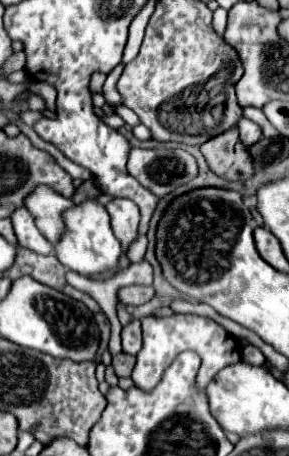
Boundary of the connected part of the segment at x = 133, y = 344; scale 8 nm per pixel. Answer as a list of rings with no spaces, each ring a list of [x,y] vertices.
[[[133,320],[131,324],[127,324],[121,332],[121,340],[123,340],[123,352],[131,354],[131,356],[137,356],[139,350],[141,350],[141,344],[143,344],[141,322]]]

